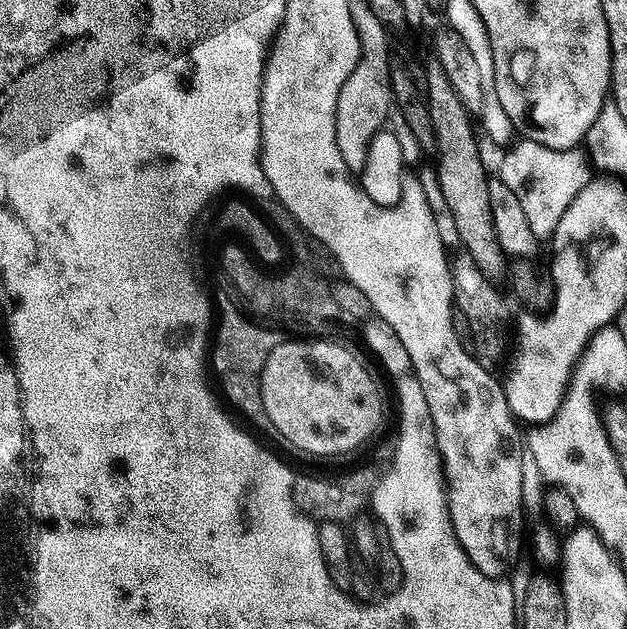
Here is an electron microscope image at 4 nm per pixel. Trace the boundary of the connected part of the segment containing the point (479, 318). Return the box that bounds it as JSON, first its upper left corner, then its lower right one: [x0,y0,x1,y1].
[449,252,511,370]

